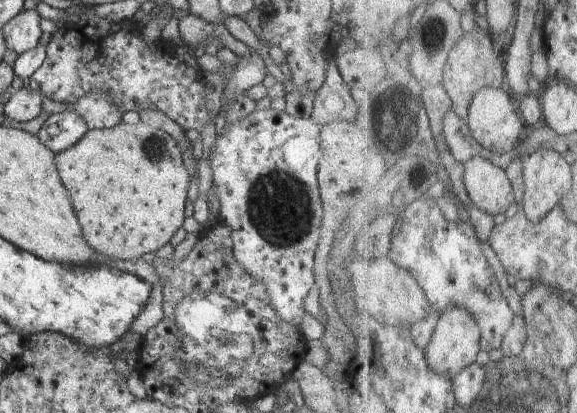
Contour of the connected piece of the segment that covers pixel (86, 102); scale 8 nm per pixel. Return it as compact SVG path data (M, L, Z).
M87 94L78 99L74 110L85 120L88 129L110 128L122 121L123 112L110 101L108 94Z

